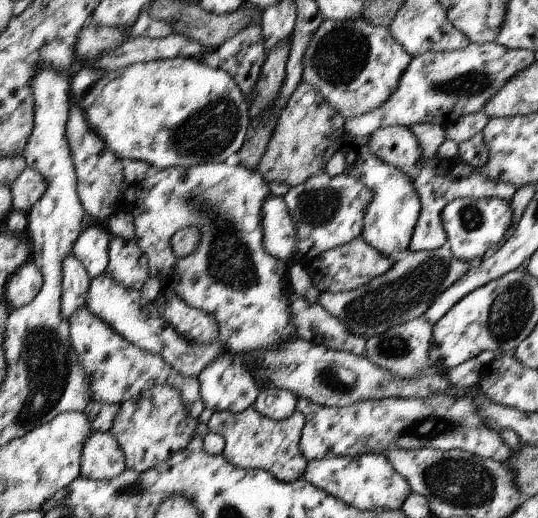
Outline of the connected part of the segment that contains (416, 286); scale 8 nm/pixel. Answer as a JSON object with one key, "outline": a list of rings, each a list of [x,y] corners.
{"outline":[[[447,244],[432,251],[409,251],[405,258],[393,264],[389,272],[373,278],[369,284],[337,294],[325,291],[319,296],[318,303],[337,320],[341,320],[341,324],[345,324],[347,332],[353,336],[373,338],[385,334],[391,327],[422,317],[449,286],[469,272],[472,265],[471,262],[455,258]]]}

